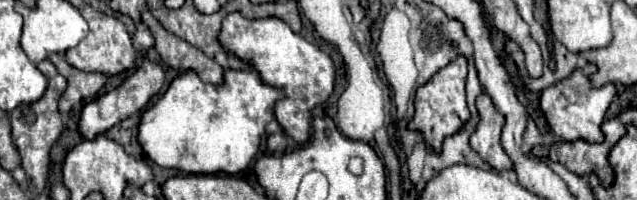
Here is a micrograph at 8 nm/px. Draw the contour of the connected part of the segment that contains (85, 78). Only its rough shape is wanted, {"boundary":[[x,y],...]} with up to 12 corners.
{"boundary":[[63,55],[49,61],[65,75],[67,89],[59,99],[61,113],[91,99],[105,85],[103,73],[71,67]]}

